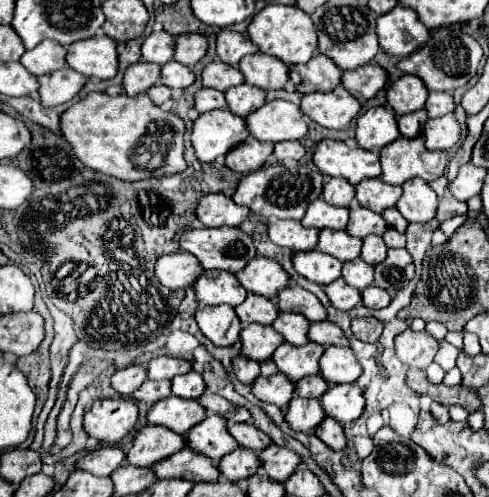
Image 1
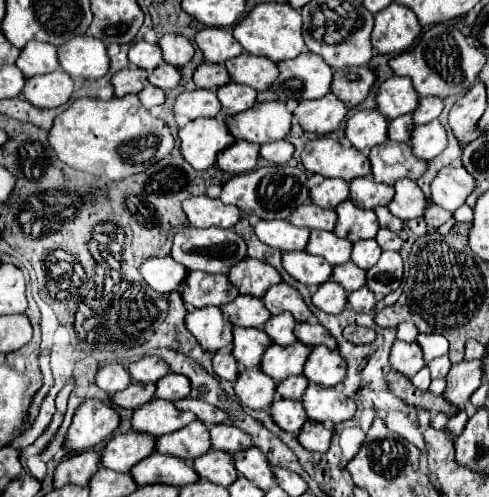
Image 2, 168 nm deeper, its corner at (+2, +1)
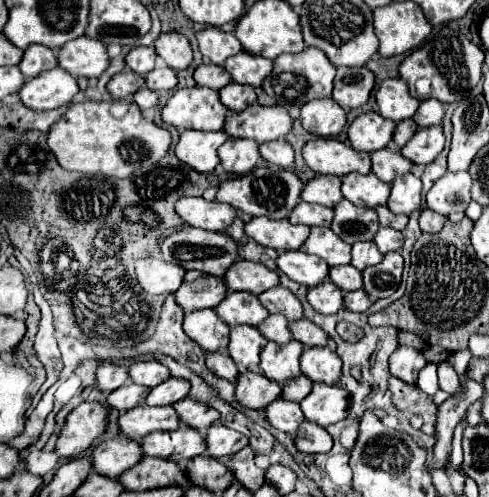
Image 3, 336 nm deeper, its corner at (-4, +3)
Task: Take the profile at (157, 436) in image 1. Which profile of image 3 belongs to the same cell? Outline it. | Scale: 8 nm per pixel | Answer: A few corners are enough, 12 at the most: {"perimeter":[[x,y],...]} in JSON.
{"perimeter":[[129,438],[103,440],[93,448],[93,472],[115,480],[143,452]]}

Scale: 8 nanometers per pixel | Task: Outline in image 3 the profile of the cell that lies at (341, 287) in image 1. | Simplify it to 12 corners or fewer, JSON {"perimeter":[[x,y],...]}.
{"perimeter":[[329,280],[307,290],[319,314],[335,314],[343,292]]}

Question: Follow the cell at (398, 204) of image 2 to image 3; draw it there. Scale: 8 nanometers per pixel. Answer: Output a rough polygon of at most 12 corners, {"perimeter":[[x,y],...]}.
{"perimeter":[[399,176],[391,186],[387,208],[411,214],[421,204],[421,180]]}

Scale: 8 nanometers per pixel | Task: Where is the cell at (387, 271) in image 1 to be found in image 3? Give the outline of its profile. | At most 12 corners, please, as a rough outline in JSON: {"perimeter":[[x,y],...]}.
{"perimeter":[[387,252],[363,270],[363,290],[375,302],[401,284],[403,258]]}

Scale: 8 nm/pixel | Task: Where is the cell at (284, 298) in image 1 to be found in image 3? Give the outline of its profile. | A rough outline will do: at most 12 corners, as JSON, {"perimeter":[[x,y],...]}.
{"perimeter":[[283,286],[257,296],[269,314],[303,318],[301,302]]}

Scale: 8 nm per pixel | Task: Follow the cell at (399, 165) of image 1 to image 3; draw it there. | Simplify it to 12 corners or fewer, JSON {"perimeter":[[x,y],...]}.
{"perimeter":[[391,148],[371,152],[371,172],[387,184],[413,166]]}

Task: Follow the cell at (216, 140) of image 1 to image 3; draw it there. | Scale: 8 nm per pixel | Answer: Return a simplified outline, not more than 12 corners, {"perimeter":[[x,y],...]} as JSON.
{"perimeter":[[185,130],[175,156],[195,172],[213,172],[225,132]]}

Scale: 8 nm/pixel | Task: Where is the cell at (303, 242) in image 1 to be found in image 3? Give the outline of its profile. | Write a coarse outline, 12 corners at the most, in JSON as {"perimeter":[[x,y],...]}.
{"perimeter":[[254,217],[245,234],[261,246],[299,250],[309,226]]}

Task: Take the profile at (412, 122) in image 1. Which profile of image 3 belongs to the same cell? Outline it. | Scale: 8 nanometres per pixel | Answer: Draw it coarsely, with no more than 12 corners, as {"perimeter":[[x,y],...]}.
{"perimeter":[[413,120],[399,122],[393,134],[395,146],[405,146],[415,132]]}

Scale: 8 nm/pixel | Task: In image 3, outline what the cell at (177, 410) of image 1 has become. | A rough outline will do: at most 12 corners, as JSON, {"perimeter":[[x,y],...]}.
{"perimeter":[[139,404],[117,420],[119,434],[141,442],[157,430],[177,430],[173,406]]}

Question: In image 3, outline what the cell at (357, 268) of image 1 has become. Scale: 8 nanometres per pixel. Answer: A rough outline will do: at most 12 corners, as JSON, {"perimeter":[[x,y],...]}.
{"perimeter":[[351,264],[329,268],[331,282],[343,292],[363,288]]}

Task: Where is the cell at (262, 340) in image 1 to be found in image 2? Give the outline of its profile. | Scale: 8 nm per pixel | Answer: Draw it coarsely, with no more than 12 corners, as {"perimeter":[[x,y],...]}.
{"perimeter":[[259,328],[233,330],[233,356],[260,369],[271,338]]}

